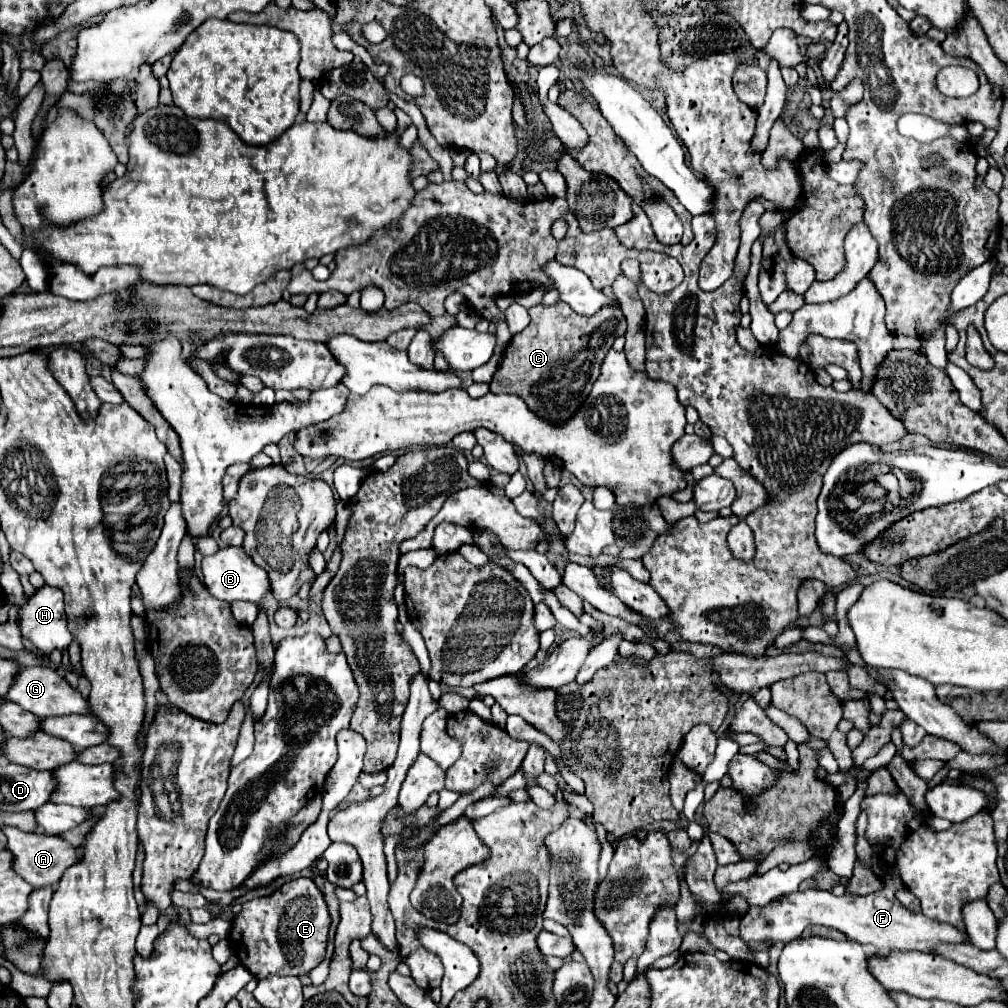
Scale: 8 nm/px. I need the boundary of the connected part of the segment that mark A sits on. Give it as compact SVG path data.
M1 827L1 829L3 829L3 833L7 835L7 841L9 841L7 849L15 855L15 871L27 883L31 883L35 889L55 887L59 883L59 879L63 877L65 869L69 869L71 865L75 865L83 857L81 849L69 845L61 837L49 837L49 835L43 835L43 833L25 833L25 831L19 831L15 827Z

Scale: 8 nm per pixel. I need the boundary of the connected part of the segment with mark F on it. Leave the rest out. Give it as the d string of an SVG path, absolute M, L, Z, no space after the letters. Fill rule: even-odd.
M891 869L885 877L885 887L871 895L841 895L835 897L831 891L821 889L805 889L783 895L779 901L771 901L767 907L749 909L747 915L741 919L741 939L745 943L759 943L765 939L789 943L797 939L805 927L809 925L825 925L833 927L847 935L847 939L857 941L861 945L875 947L877 951L919 951L919 953L933 953L939 943L969 943L965 931L949 925L927 919L923 913L907 911L897 899L895 891L901 887L899 875Z

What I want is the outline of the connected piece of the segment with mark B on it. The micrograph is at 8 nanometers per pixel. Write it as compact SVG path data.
M223 547L213 555L203 557L203 585L205 589L215 595L219 601L225 603L235 603L235 601L253 601L259 603L269 591L269 579L267 579L267 571L257 567L253 563L253 559L243 551L243 547Z

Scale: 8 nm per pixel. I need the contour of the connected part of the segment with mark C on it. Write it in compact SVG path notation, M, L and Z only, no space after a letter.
M559 301L555 305L537 305L533 309L529 309L531 315L531 323L517 333L509 347L503 353L503 361L501 367L497 369L489 391L491 393L521 393L521 399L527 403L527 407L539 415L541 419L553 423L553 425L563 425L565 421L569 421L571 417L575 417L575 413L579 411L579 407L585 403L595 379L599 377L599 367L603 363L603 357L607 355L607 351L611 349L615 337L625 333L625 319L621 309L613 309L613 307L603 307L603 311L597 311L591 317L583 317L577 315L567 303Z

